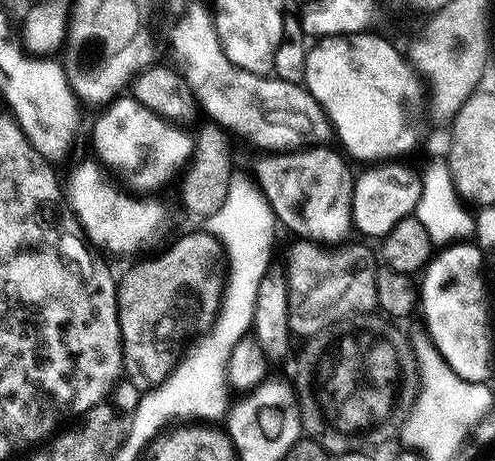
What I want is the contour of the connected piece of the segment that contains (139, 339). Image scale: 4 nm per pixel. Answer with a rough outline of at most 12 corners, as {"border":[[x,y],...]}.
{"border":[[187,233],[117,281],[123,372],[156,389],[179,321],[214,322],[227,256]]}

